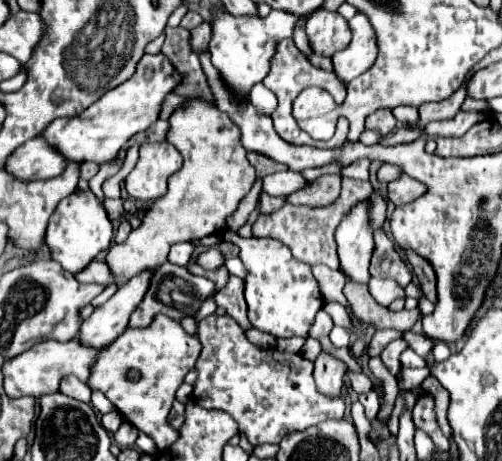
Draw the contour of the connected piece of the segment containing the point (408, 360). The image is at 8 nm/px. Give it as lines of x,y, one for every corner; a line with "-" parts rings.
411,348
405,350
400,357
401,364
408,368
423,368
426,367
426,362

